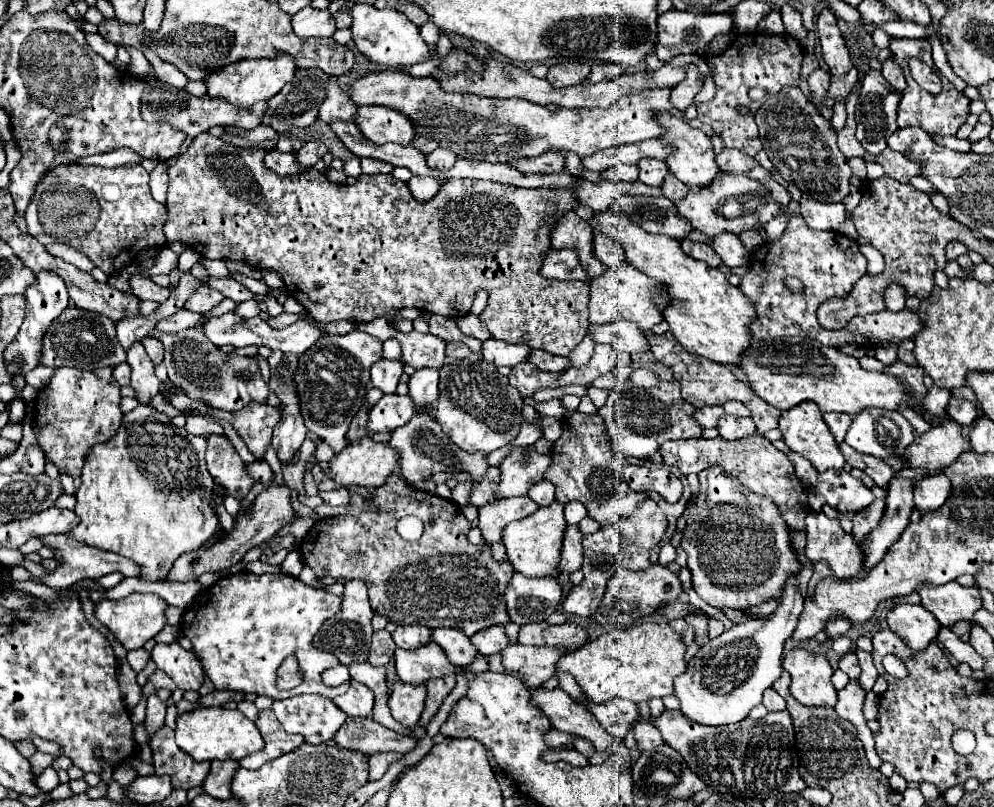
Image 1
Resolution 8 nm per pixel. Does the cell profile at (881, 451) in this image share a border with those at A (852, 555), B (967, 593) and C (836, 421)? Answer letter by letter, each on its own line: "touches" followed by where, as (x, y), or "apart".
A: apart
B: apart
C: touches (849, 427)

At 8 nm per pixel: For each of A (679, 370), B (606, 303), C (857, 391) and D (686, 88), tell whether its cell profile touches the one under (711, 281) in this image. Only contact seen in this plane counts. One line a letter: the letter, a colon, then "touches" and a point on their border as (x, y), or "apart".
A: touches (698, 355)
B: touches (646, 275)
C: touches (743, 352)
D: apart

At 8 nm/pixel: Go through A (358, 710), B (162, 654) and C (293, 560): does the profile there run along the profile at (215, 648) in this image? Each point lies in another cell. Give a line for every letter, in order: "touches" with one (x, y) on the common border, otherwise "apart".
A: touches (342, 693)
B: touches (203, 669)
C: touches (289, 574)

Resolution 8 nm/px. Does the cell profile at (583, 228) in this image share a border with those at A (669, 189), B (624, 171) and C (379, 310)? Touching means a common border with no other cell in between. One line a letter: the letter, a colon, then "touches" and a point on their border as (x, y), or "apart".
A: apart
B: apart
C: touches (556, 223)

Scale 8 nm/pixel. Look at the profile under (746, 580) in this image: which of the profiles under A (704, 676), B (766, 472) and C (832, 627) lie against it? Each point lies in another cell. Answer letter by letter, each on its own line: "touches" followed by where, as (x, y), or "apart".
A: touches (786, 579)
B: touches (748, 489)
C: apart

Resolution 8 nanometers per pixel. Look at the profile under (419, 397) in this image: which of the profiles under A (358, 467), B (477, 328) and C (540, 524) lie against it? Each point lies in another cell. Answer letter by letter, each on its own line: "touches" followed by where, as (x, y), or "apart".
A: apart
B: apart
C: apart

